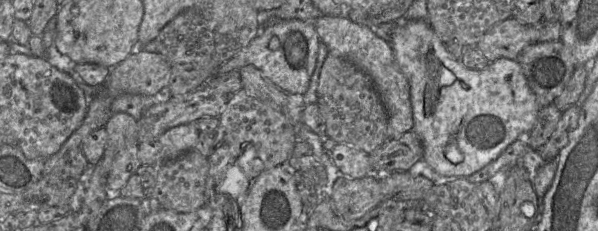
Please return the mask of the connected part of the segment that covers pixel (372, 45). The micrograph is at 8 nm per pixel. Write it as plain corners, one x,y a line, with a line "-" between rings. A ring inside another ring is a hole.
322,16
313,24
328,52
352,62
373,82
388,115
388,140
400,138
412,131
414,121
409,83
395,60
390,44
377,37
371,28
353,23
344,16

